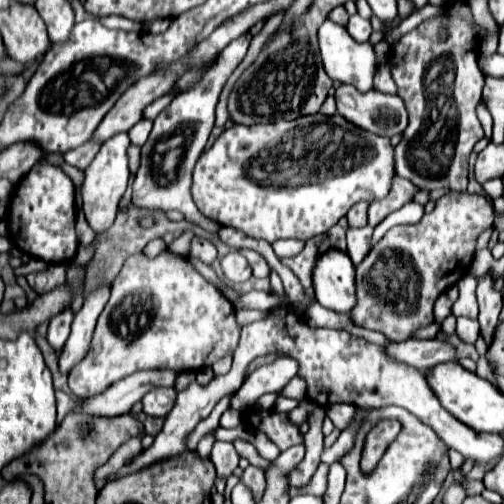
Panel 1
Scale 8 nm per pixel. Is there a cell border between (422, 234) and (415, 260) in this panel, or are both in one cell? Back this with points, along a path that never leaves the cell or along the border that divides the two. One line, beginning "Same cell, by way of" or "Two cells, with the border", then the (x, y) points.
Same cell, by way of (417, 247)

